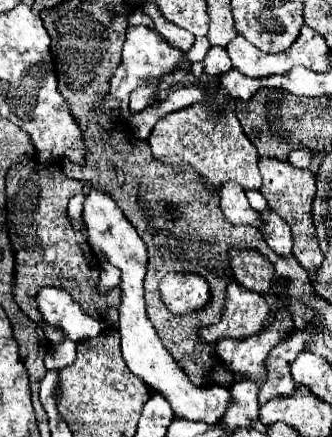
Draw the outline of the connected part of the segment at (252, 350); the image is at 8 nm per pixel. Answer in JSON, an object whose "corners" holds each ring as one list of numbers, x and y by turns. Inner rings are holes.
{"corners":[[280,310,280,314,276,314,276,326,270,326,268,330,244,340,222,338,216,342,216,352,220,354,228,370,242,372,250,380,260,378,260,384,264,384,264,358,268,356,268,350,282,342,280,330,288,330,288,322,292,322,288,310]]}

